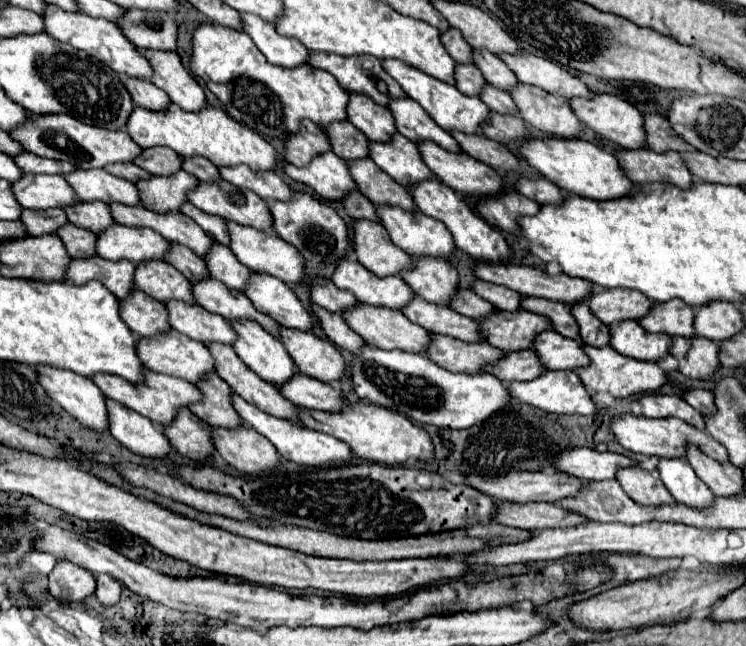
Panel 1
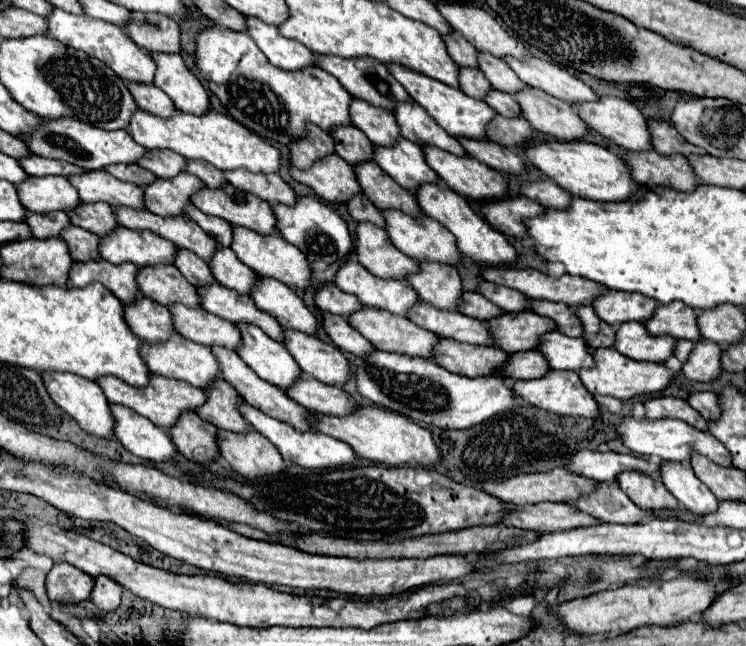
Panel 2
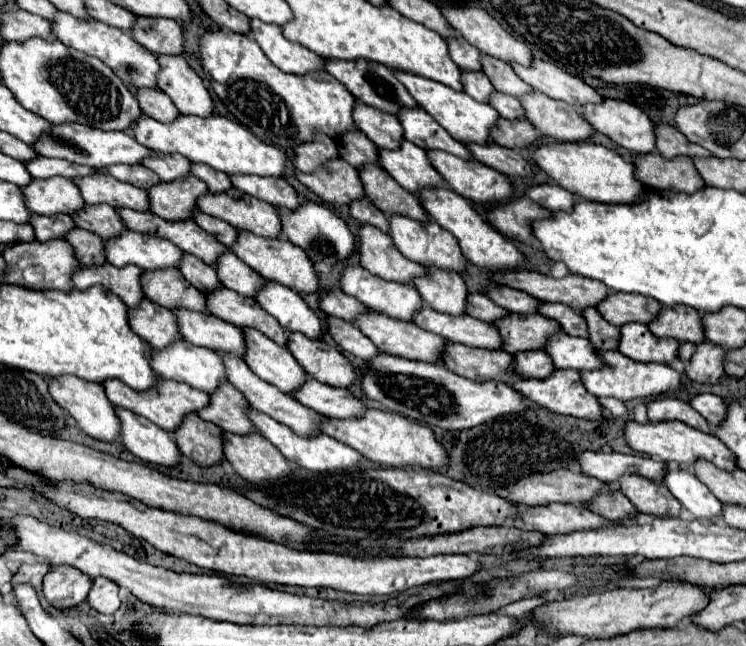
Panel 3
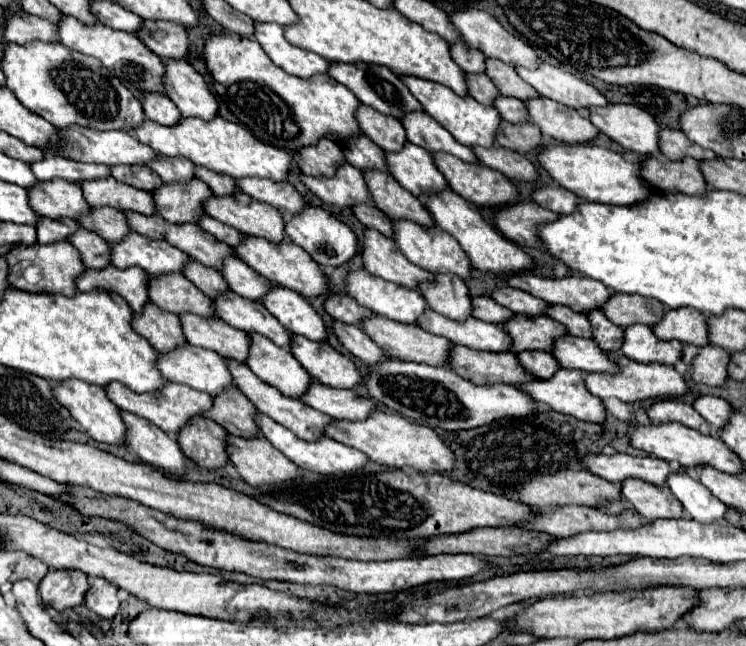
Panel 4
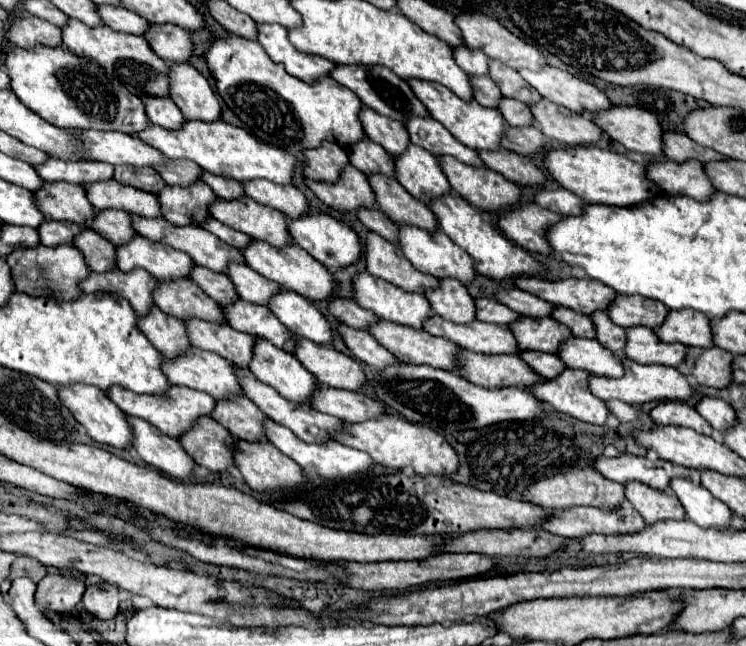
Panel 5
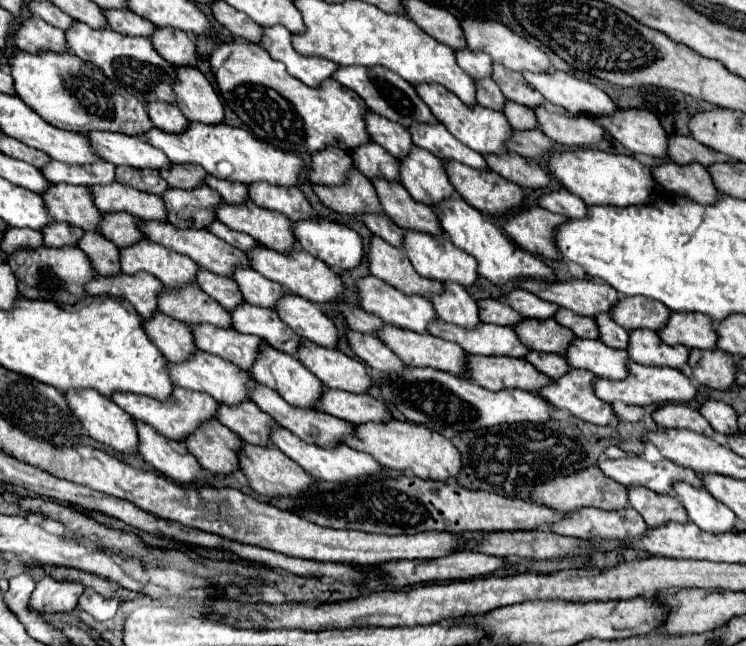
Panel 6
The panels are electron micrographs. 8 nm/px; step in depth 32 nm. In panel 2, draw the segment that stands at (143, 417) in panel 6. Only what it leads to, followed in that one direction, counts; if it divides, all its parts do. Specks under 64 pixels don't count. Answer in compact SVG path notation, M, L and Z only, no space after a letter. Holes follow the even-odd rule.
M156 374L152 376L152 388L146 388L144 392L136 392L136 388L128 388L128 384L124 384L124 380L100 380L100 386L104 388L104 394L112 404L122 404L166 430L170 430L178 422L182 412L194 410L194 408L206 404L206 394L200 392L198 388L192 388L190 384L184 384L182 380L168 380L168 378L156 376Z

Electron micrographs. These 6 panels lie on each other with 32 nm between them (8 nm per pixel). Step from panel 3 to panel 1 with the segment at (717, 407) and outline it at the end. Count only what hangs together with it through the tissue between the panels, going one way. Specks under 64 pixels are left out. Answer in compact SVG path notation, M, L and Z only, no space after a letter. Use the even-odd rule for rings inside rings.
M692 390L684 396L684 400L696 408L704 418L716 414L716 404L714 404L714 394L706 392L706 390Z

